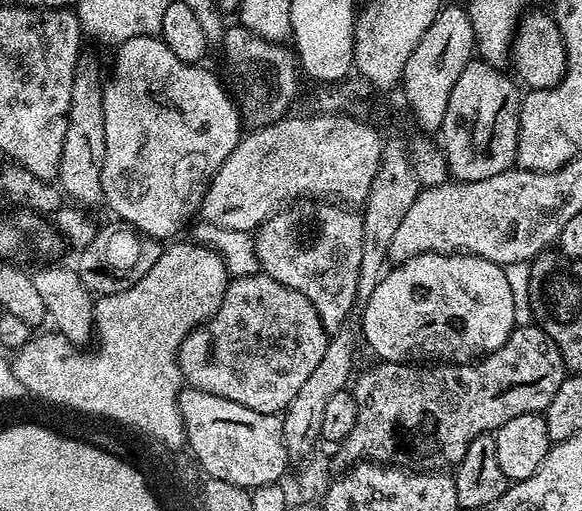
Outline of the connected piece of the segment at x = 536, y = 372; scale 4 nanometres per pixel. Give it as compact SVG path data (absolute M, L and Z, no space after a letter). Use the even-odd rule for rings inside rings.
M526 325L515 326L504 345L498 349L494 349L493 352L490 352L490 354L484 356L484 358L477 359L475 362L445 362L443 365L414 367L418 365L413 365L411 362L376 361L374 362L376 364L374 364L369 371L364 371L361 375L359 372L359 374L355 376L354 382L350 387L354 401L358 401L358 421L354 421L354 429L350 429L350 437L346 437L335 448L337 461L344 463L343 465L371 461L373 463L386 463L389 465L407 465L412 469L448 469L462 461L462 457L466 453L466 449L470 449L470 441L474 441L474 437L494 433L502 425L506 425L506 421L510 421L513 417L522 417L526 413L538 415L544 412L550 405L550 401L554 401L554 393L558 393L558 385L562 385L562 381L566 377L564 358L558 349L558 345L540 328L540 326L523 326Z

